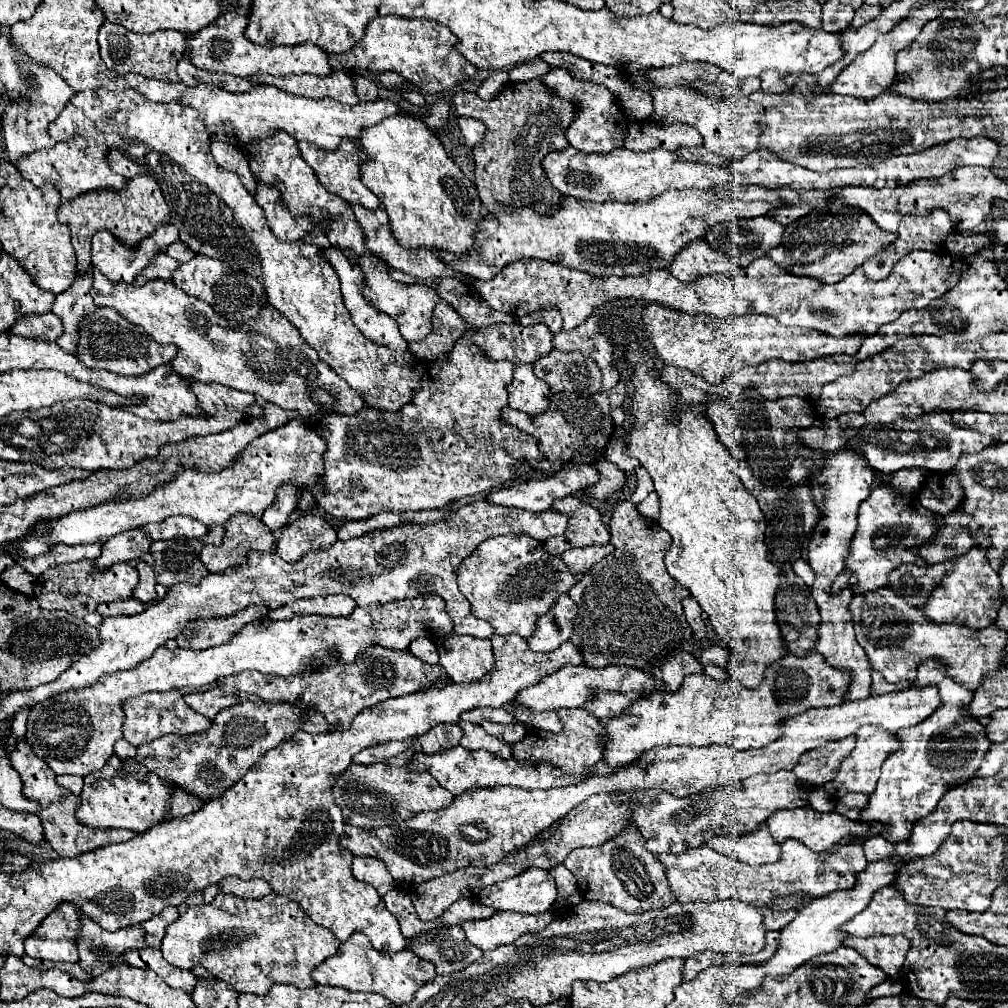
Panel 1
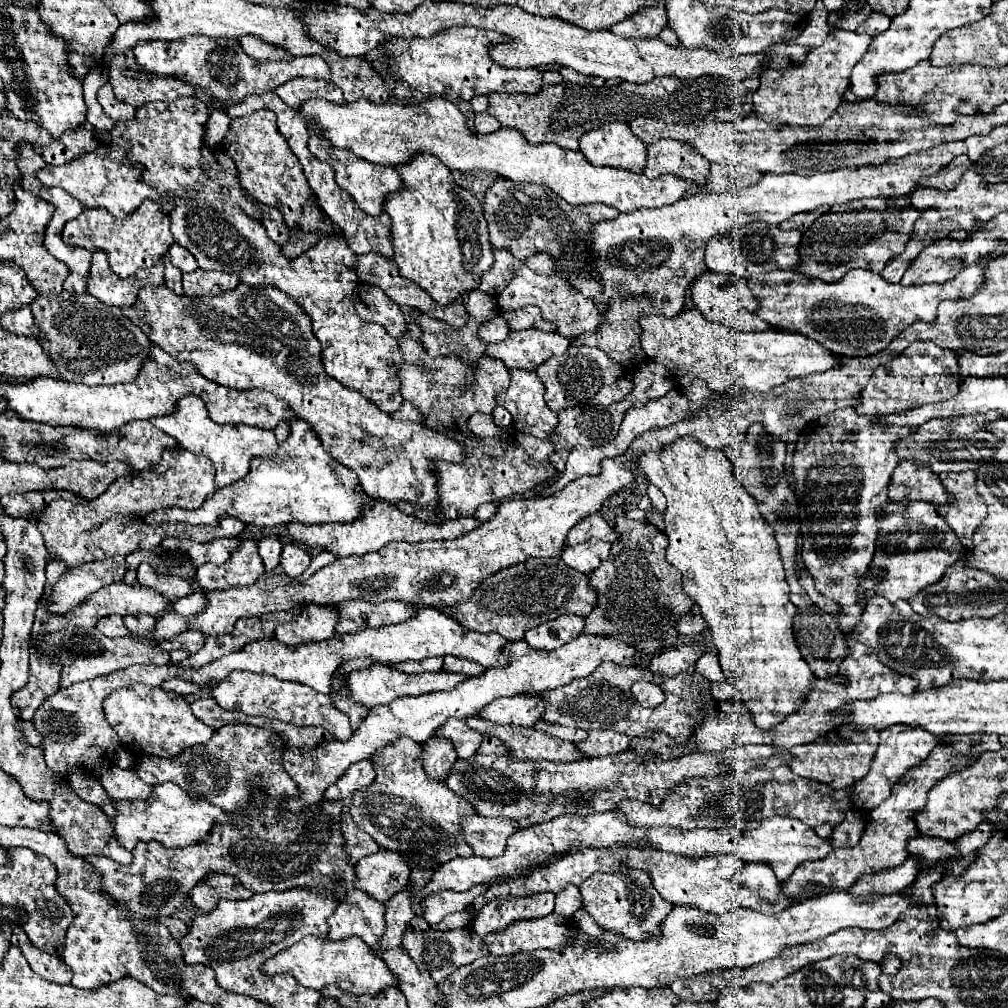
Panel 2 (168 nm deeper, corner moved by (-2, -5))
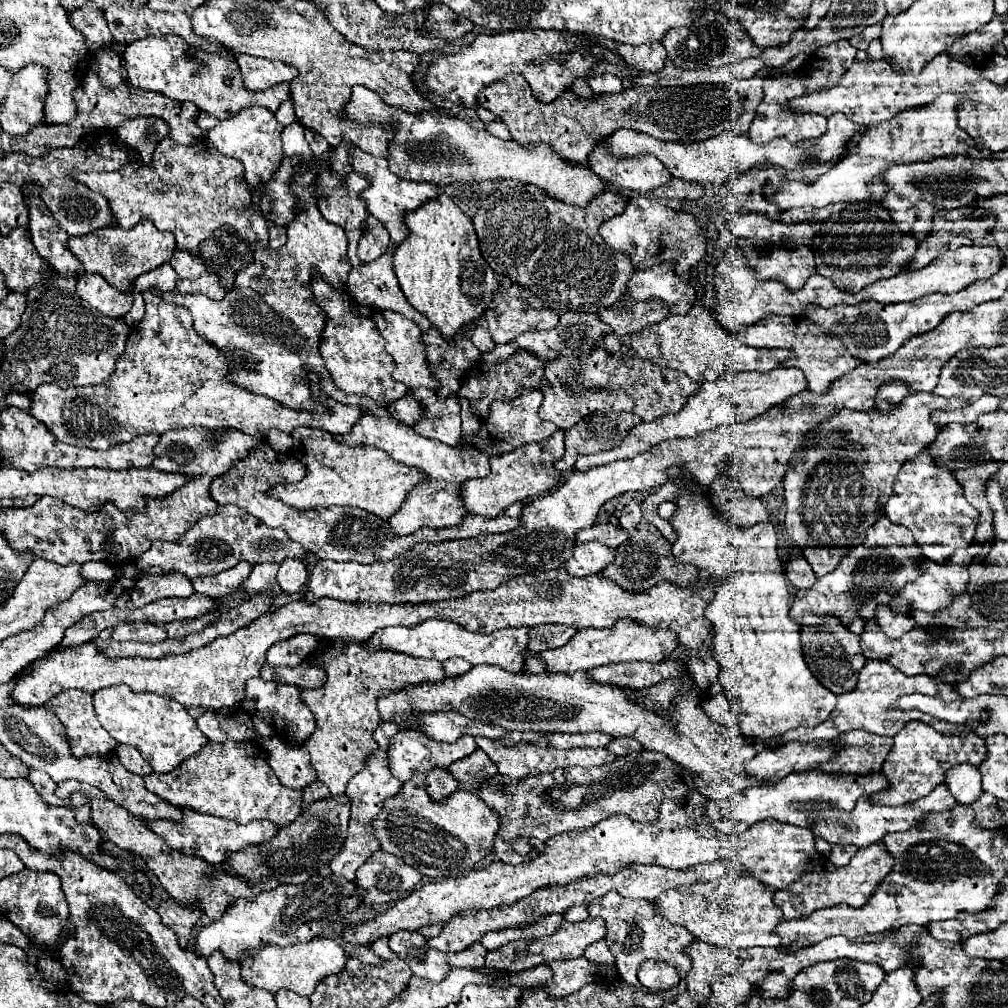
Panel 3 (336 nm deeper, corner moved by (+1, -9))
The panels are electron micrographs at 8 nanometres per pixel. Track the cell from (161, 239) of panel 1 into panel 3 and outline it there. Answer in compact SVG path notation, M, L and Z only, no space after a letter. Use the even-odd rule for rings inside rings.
M83 275L77 279L77 295L107 317L121 319L133 305L131 293L113 289L101 275Z

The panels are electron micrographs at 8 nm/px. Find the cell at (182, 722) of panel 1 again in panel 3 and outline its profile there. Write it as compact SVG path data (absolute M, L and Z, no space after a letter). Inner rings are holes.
M113 685L93 693L93 707L99 723L111 737L123 745L139 749L157 773L173 771L207 745L207 737L197 729L195 719L173 699L155 693L135 693L127 685Z

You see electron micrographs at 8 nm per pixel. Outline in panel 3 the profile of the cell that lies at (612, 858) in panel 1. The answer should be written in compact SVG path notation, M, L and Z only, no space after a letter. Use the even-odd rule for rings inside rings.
M615 891L593 901L587 911L589 911L589 917L601 917L607 925L605 941L609 945L609 951L617 959L617 973L621 979L625 979L629 985L633 985L637 989L643 989L643 985L637 979L637 969L645 959L657 959L657 961L665 961L665 963L673 965L681 975L679 987L669 991L669 997L665 997L665 1001L675 1001L673 997L679 997L685 991L685 985L687 985L685 975L691 969L691 959L683 953L683 947L687 947L693 941L693 935L685 933L685 929L681 929L679 925L673 925L673 923L665 921L663 917L659 917L655 913L655 905L651 905L651 901L625 899L625 897L619 897Z

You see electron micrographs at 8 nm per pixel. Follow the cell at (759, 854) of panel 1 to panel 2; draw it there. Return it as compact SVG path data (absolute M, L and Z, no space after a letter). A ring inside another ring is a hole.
M746 863L742 871L736 875L736 881L750 889L758 889L760 895L770 903L776 901L776 893L780 891L776 873L772 873L768 865L760 865L760 863Z

